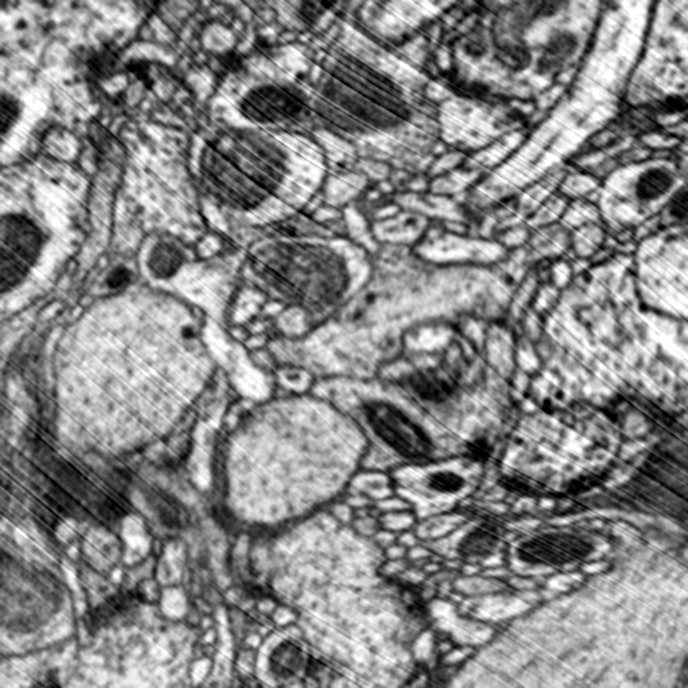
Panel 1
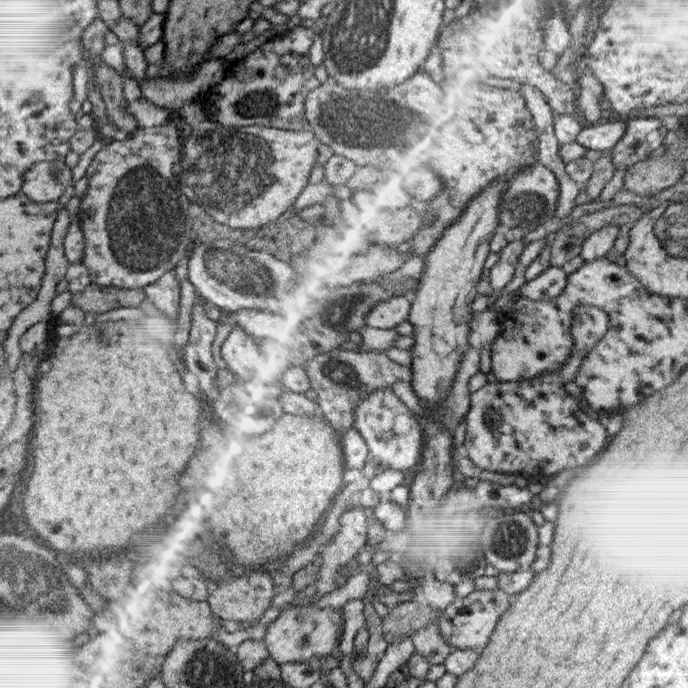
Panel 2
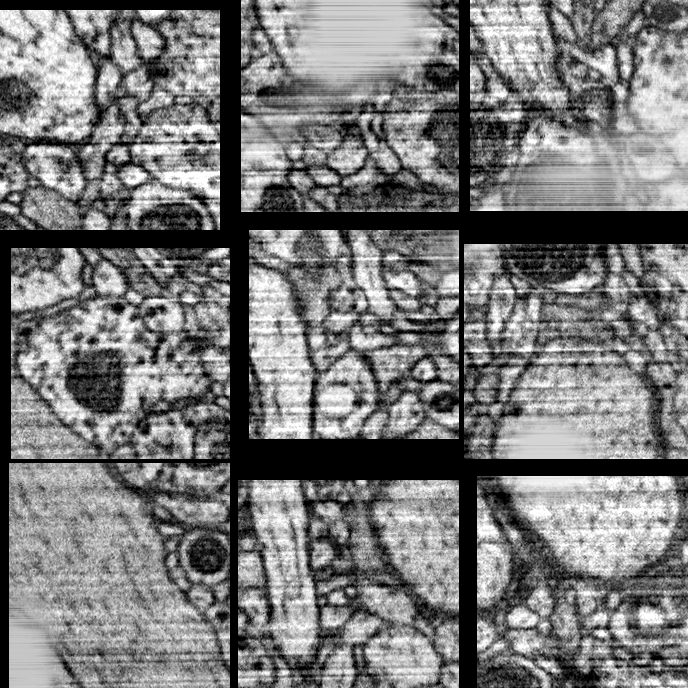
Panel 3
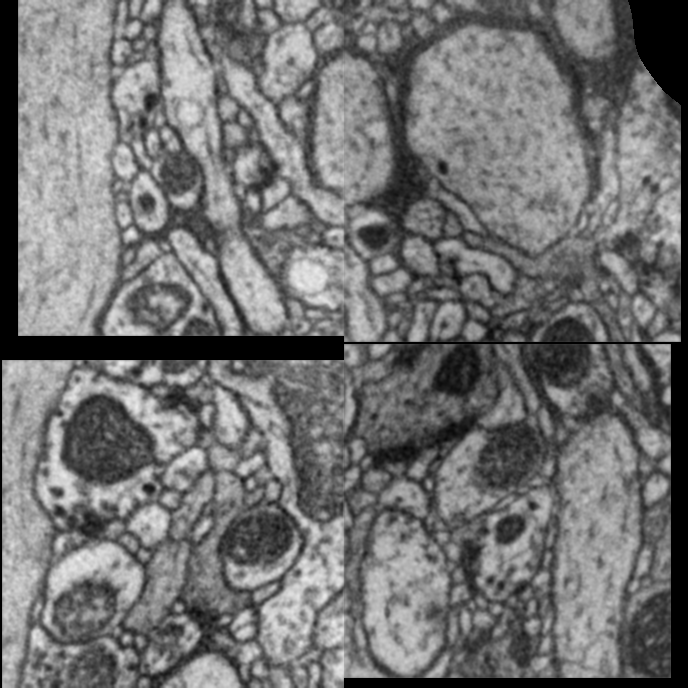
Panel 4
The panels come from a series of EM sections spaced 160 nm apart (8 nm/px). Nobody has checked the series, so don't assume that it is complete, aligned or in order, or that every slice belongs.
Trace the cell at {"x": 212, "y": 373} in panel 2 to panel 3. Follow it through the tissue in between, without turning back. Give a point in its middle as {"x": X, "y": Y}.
{"x": 501, "y": 298}

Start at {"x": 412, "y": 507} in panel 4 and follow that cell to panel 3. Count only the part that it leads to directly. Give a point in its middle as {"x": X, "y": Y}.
{"x": 348, "y": 158}

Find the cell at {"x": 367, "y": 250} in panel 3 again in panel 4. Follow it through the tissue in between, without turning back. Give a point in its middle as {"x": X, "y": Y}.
{"x": 365, "y": 313}

